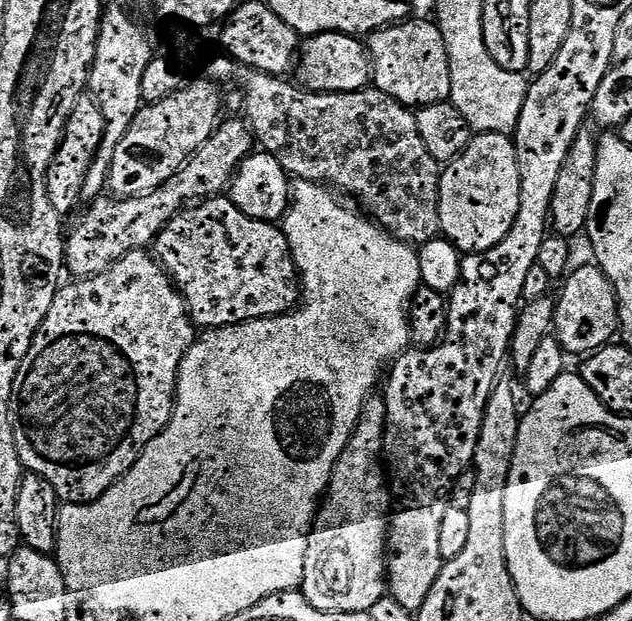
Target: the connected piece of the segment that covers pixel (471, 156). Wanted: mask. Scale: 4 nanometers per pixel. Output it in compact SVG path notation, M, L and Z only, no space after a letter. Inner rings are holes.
M477 133L467 148L455 158L454 161L447 163L443 167L440 176L440 232L441 235L457 247L461 255L485 254L487 250L496 249L496 245L510 232L514 220L518 216L518 204L520 203L520 161L516 155L515 141L508 134L485 134Z

